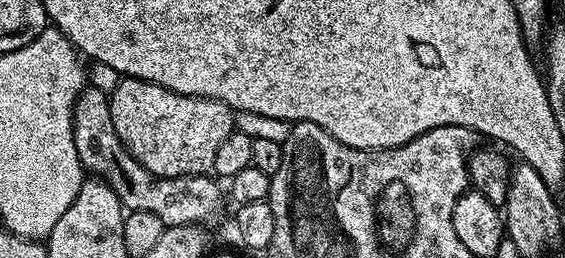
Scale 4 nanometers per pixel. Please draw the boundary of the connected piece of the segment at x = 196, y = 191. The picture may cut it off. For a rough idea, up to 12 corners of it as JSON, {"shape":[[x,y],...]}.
{"shape":[[105,91],[72,109],[85,171],[125,211],[165,228],[214,221],[226,202],[208,174],[155,178],[114,132]]}

